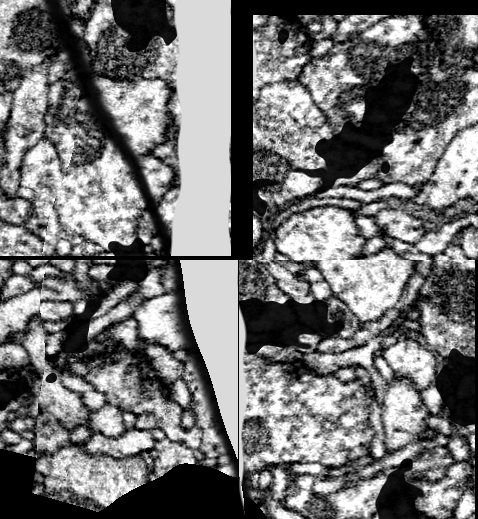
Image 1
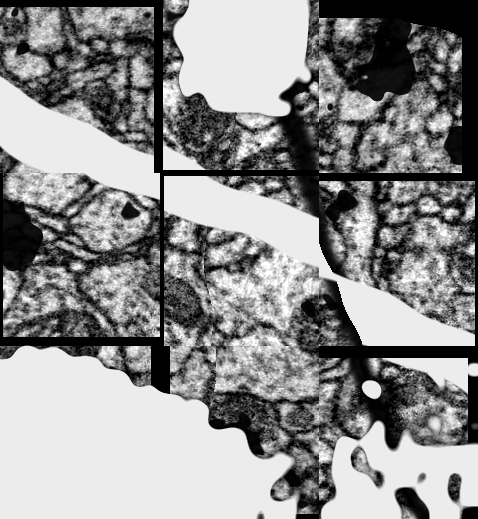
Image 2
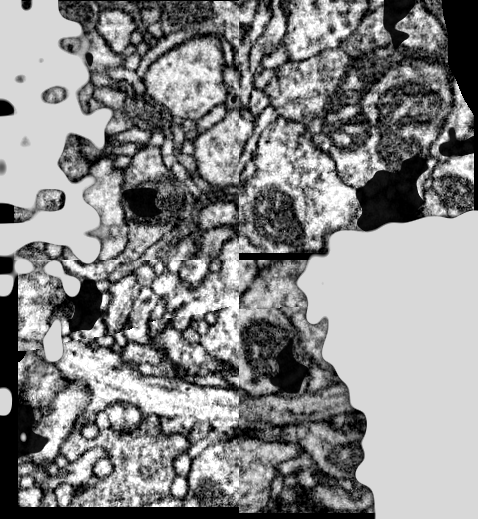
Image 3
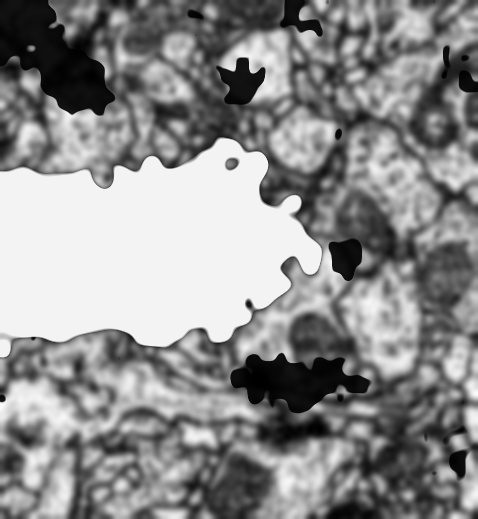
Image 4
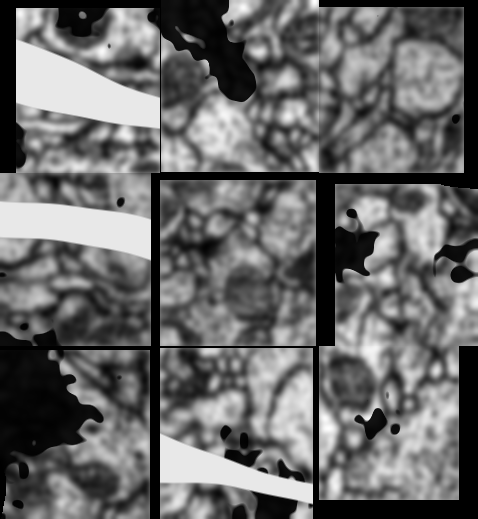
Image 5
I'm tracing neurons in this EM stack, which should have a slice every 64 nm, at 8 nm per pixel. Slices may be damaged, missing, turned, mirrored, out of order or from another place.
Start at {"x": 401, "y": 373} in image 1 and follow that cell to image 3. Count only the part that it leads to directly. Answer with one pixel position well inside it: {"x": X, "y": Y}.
{"x": 116, "y": 26}

